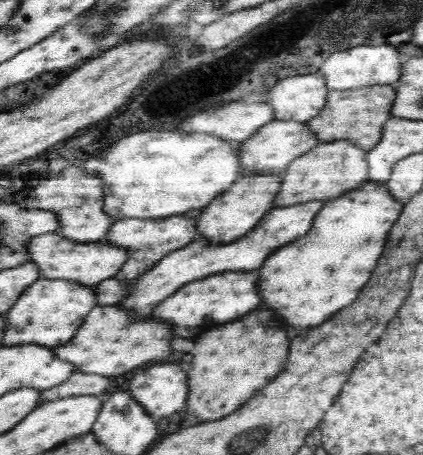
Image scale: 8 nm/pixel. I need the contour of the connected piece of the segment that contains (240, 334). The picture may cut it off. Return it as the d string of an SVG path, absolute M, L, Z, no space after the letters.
M253 310L245 314L237 322L229 322L221 328L215 328L195 340L195 350L193 350L193 360L191 360L191 370L189 370L189 402L187 402L187 414L193 414L203 420L217 420L225 414L231 414L239 406L243 406L255 390L261 390L263 386L269 384L269 378L285 366L285 354L289 354L289 338L285 330L275 328L273 318L265 314L265 310Z

